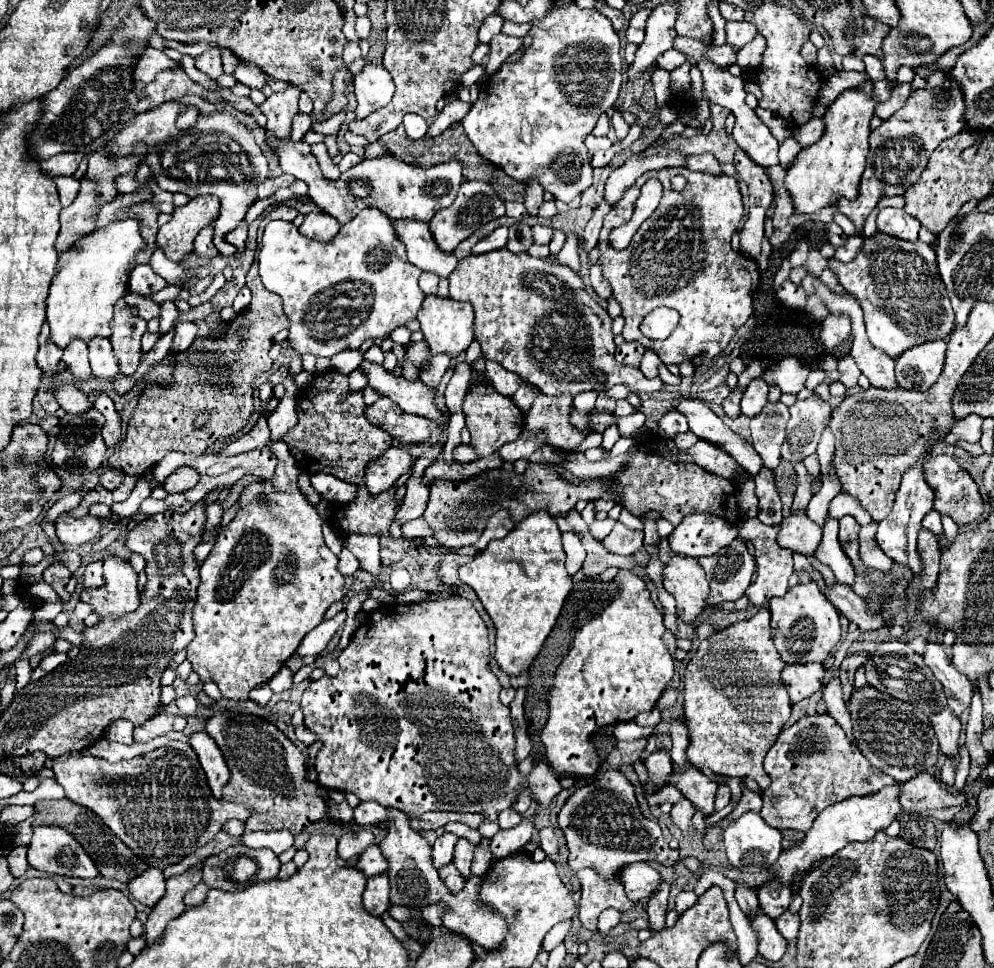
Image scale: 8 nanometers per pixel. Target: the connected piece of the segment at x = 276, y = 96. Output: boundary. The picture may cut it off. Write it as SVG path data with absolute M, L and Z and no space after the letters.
M289 84L285 90L273 92L263 104L259 104L259 110L267 116L267 128L275 136L289 138L291 118L297 114L299 96L301 96L301 88Z

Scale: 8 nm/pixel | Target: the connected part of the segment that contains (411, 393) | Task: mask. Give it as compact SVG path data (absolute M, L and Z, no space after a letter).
M363 360L359 368L367 376L367 386L371 386L375 392L379 392L381 396L389 396L405 412L425 416L429 420L435 420L441 428L445 428L445 422L449 420L449 412L441 412L437 408L435 404L437 388L427 386L421 378L411 382L405 376L393 376L385 372L381 364L373 364L369 360Z

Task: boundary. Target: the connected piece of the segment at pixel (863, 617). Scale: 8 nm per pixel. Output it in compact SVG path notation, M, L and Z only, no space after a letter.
M835 582L833 586L825 584L825 596L831 604L835 604L835 608L853 624L857 624L863 632L871 632L877 628L883 628L883 620L881 614L875 614L867 608L865 600L859 598L849 586Z

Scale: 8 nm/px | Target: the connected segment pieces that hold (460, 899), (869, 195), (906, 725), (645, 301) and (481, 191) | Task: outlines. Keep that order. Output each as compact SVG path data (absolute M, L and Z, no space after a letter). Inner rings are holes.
M471 876L465 882L465 888L457 894L457 920L451 918L447 928L467 934L471 942L487 950L495 950L503 944L509 926L501 914L477 900L483 888L483 880L483 876Z
M935 70L925 78L925 82L927 82L925 88L913 90L905 106L871 132L869 156L867 156L867 166L859 184L859 194L855 200L843 198L843 202L837 202L837 208L855 224L859 236L863 234L865 220L869 212L877 206L877 202L883 196L893 196L893 194L903 196L905 190L919 180L933 150L943 140L959 134L963 126L967 124L965 96L961 86L953 80L953 76L943 70Z
M865 686L853 690L847 708L859 750L883 774L895 778L895 782L911 780L915 774L925 772L927 768L937 764L939 742L929 726L927 716L915 710L915 706L899 702L897 698L891 698L889 694L883 694L873 686Z
M663 168L657 172L647 172L639 176L637 182L625 190L623 198L619 200L619 206L615 206L605 216L603 230L599 234L599 246L601 246L599 262L603 264L603 278L611 284L613 294L623 308L623 316L625 316L623 338L627 342L637 340L645 348L653 348L665 364L681 364L685 360L693 360L695 356L701 356L703 362L707 362L723 352L723 348L727 346L735 330L743 326L747 318L753 314L753 292L759 286L757 262L751 256L743 252L735 252L731 248L731 236L737 230L743 216L745 216L745 208L739 192L739 182L729 174L713 176L705 172L691 172L687 168ZM675 174L681 174L689 180L689 186L683 192L673 192L671 188L671 178ZM649 178L657 178L663 184L663 198L659 202L659 208L653 212L653 216L647 222L641 224L641 228L635 232L631 244L625 250L615 250L609 242L609 234L613 228L631 220L639 190ZM659 306L675 308L681 314L681 320L669 338L651 340L643 336L643 332L639 330L639 324L651 310Z
M465 180L461 184L457 200L449 208L439 210L439 214L435 214L435 218L431 218L429 226L431 226L431 234L435 234L435 242L439 242L439 246L443 246L443 250L453 252L461 240L471 236L483 224L487 224L495 218L501 218L501 216L505 216L505 204L499 198L499 194L493 190L493 186L487 182L481 182L481 180Z

